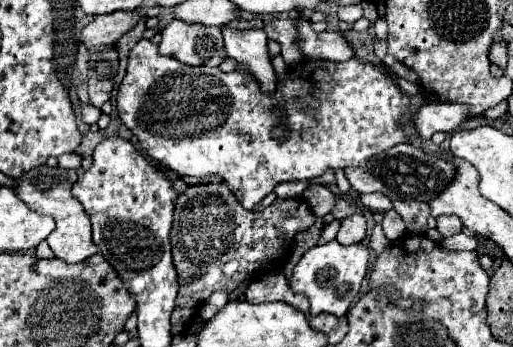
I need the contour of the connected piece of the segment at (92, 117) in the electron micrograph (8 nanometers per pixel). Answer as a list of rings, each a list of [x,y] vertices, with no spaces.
[[[80,105],[80,109],[82,109],[82,118],[84,122],[89,125],[95,124],[96,121],[100,119],[100,115],[102,115],[102,111],[96,109],[94,105]]]

